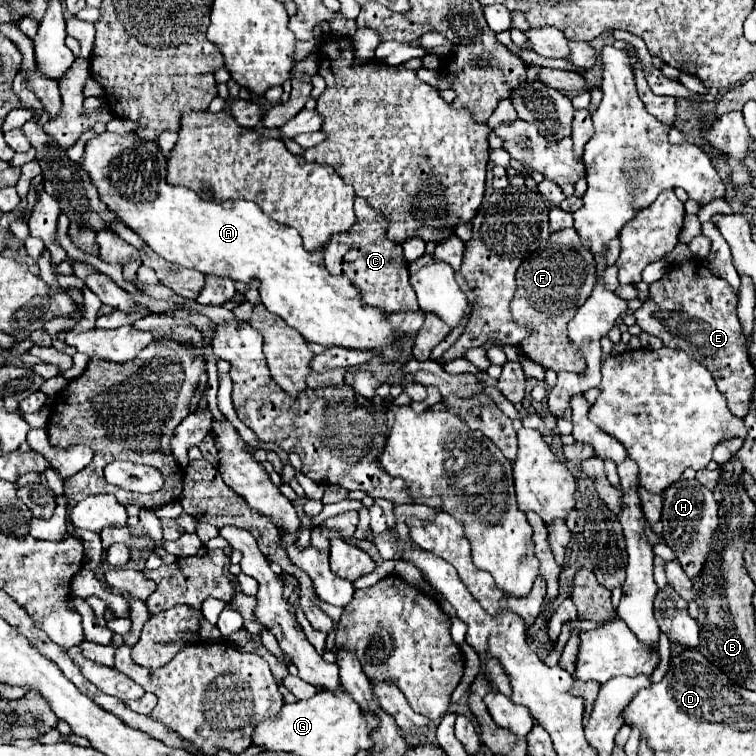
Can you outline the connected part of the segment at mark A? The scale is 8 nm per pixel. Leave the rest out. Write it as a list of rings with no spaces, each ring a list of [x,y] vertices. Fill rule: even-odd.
[[[103,132],[95,134],[85,144],[85,156],[81,162],[83,170],[89,174],[91,182],[99,190],[99,198],[107,204],[109,210],[123,220],[133,232],[137,232],[145,244],[155,250],[165,260],[195,268],[203,274],[227,276],[237,282],[251,282],[257,278],[261,282],[259,294],[265,308],[277,316],[281,316],[289,326],[301,332],[307,342],[317,342],[323,346],[345,346],[345,348],[361,348],[361,350],[377,350],[383,362],[395,362],[399,352],[399,340],[395,330],[385,322],[385,314],[371,306],[363,306],[359,300],[357,288],[343,276],[331,276],[323,264],[323,250],[319,254],[311,254],[303,250],[299,232],[291,226],[279,224],[263,210],[249,200],[223,200],[213,202],[201,198],[195,190],[187,186],[169,186],[167,176],[167,158],[161,152],[157,142],[143,140],[135,132],[115,134]]]

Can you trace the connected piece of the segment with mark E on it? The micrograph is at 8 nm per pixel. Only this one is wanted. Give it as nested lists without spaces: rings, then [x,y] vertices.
[[[687,260],[671,266],[665,276],[649,284],[649,298],[633,312],[637,326],[661,338],[665,346],[685,350],[713,374],[719,392],[727,398],[729,410],[743,418],[755,384],[755,368],[749,362],[745,334],[737,318],[737,296],[727,280],[715,276],[705,264]]]

